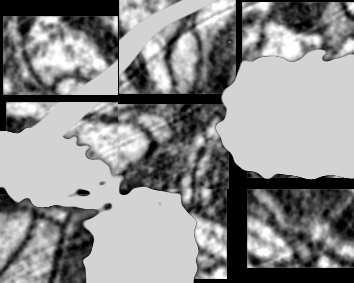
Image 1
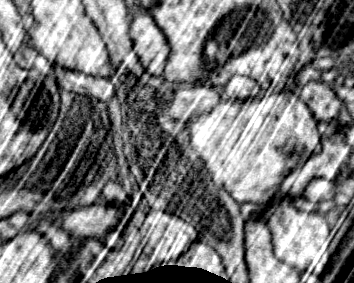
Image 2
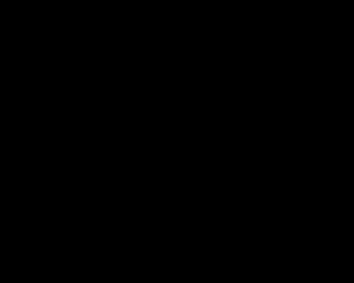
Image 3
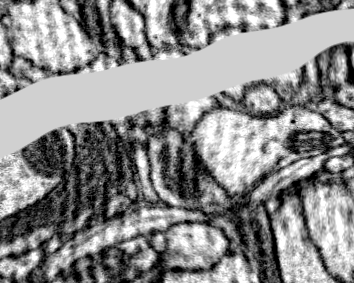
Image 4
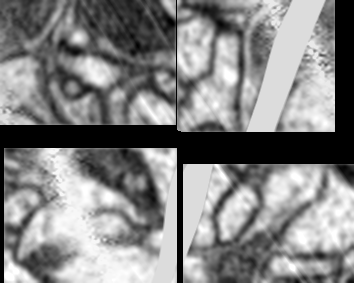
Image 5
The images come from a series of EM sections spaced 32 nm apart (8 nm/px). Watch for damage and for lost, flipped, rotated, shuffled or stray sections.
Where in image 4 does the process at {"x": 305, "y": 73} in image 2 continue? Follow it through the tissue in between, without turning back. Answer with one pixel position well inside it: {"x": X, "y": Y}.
{"x": 340, "y": 68}

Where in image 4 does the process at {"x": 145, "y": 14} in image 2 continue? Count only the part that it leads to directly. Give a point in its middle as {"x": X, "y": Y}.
{"x": 128, "y": 23}

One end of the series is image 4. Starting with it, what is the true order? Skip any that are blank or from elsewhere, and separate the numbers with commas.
4, 1, 5, 2

